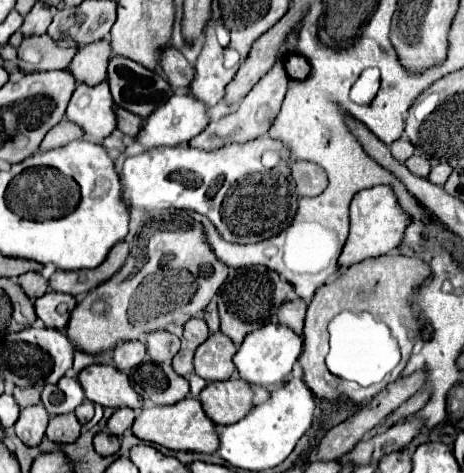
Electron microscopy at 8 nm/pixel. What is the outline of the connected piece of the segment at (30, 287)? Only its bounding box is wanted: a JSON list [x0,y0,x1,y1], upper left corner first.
[19,272,49,300]

